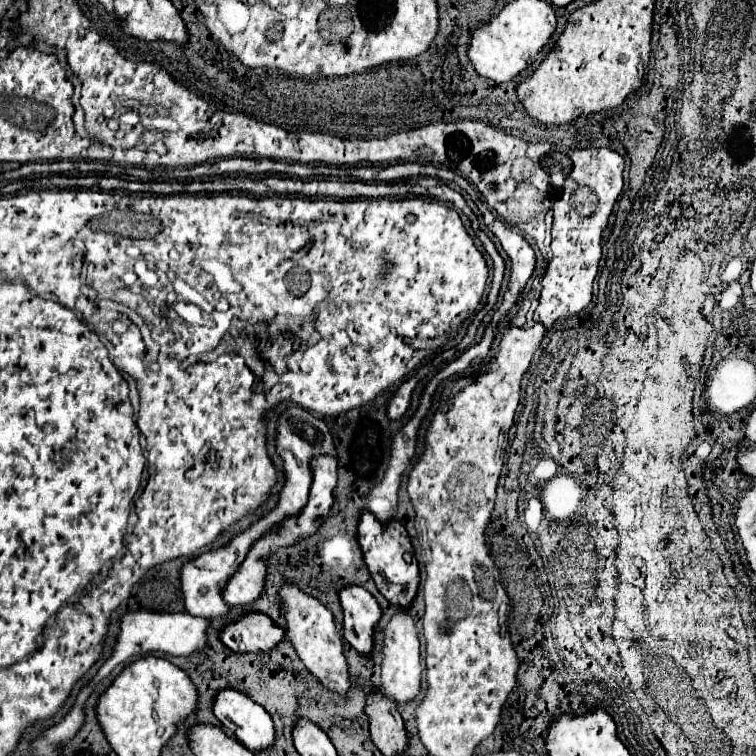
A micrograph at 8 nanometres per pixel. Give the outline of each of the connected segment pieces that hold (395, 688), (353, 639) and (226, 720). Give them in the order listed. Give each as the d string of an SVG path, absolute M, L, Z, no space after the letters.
M397 612L383 628L383 660L381 660L381 688L391 696L399 708L407 700L413 700L421 690L421 662L419 662L419 638L415 620L407 612Z
M347 586L339 592L343 610L343 636L363 654L371 652L371 634L381 618L377 600L361 586Z
M231 688L217 690L211 710L221 726L231 730L249 750L259 752L273 746L275 728L269 714L243 692Z

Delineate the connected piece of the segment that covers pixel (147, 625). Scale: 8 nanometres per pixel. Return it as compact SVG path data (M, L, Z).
M147 610L127 612L119 620L119 632L117 632L117 640L113 644L113 652L97 670L95 680L103 680L117 664L127 662L133 656L143 656L149 652L189 656L207 644L205 630L207 630L207 622L197 616L191 616L187 612L147 612Z

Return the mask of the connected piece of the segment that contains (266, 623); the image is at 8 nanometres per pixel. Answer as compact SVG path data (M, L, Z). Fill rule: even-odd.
M249 612L219 630L219 640L233 652L265 652L283 642L283 630L269 616Z

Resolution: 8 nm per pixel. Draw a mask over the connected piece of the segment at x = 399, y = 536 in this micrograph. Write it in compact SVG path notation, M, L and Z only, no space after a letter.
M369 510L361 512L359 516L359 538L357 542L361 542L361 552L363 552L363 560L369 568L369 574L377 586L377 590L391 602L391 604L397 604L397 606L409 606L417 594L417 584L419 584L419 566L417 566L417 560L415 560L415 554L413 554L413 546L411 546L411 540L409 540L409 534L405 530L405 526L399 522L399 520L389 520L387 524L385 522L379 522Z

